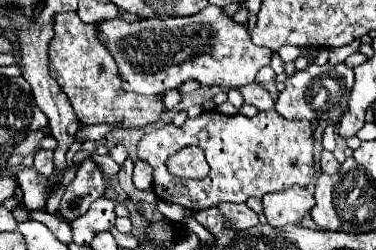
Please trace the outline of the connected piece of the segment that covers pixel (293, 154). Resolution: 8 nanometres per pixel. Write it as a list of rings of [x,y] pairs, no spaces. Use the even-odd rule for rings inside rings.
[[[275,109],[261,111],[255,117],[203,111],[199,117],[187,119],[183,127],[169,123],[163,129],[145,133],[139,141],[139,159],[145,159],[153,167],[153,191],[159,199],[179,203],[191,211],[201,211],[221,201],[245,203],[249,197],[261,199],[265,193],[283,191],[293,185],[307,187],[315,175],[313,145],[311,121],[287,121],[279,117]],[[187,145],[197,145],[205,151],[211,167],[207,177],[181,179],[167,171],[167,157]]]

